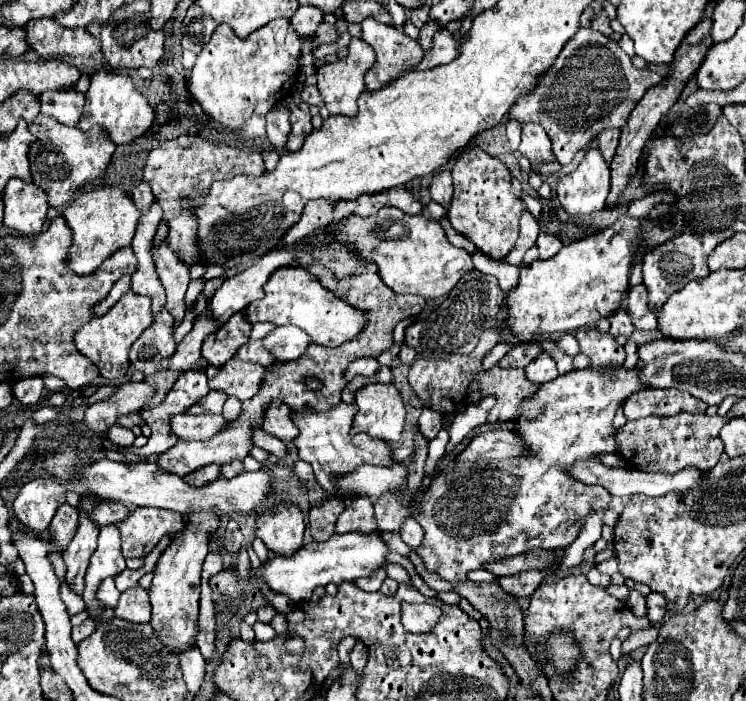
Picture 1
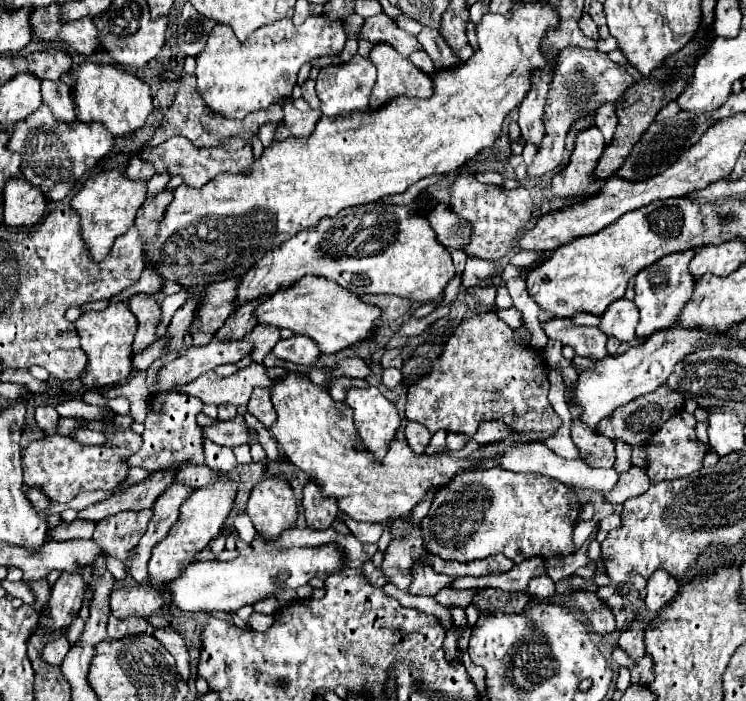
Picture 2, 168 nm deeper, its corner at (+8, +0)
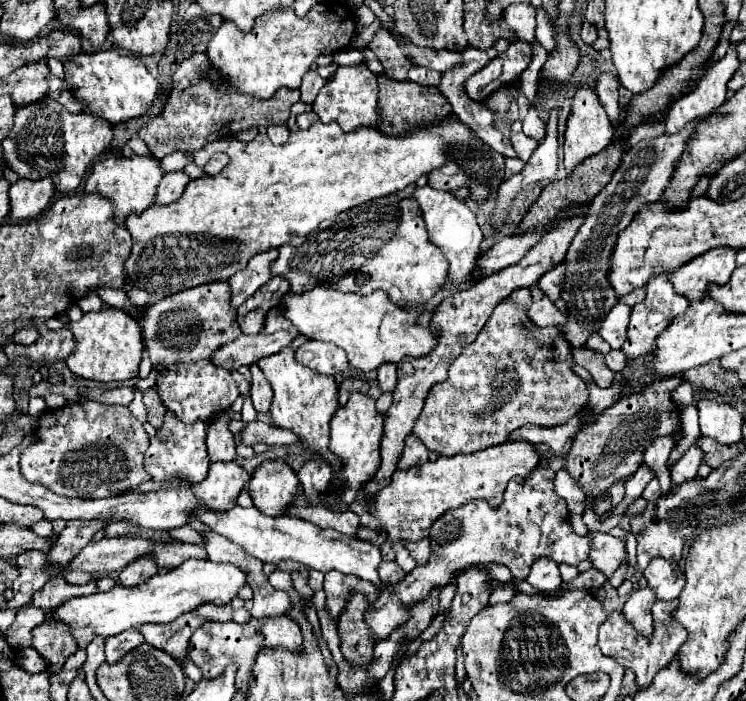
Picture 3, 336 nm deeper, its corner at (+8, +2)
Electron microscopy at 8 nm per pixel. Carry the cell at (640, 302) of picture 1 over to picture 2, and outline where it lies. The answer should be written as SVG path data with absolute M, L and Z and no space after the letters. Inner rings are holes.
M617 299L609 309L601 315L601 325L605 335L613 335L619 341L635 339L635 327L639 321L639 309L629 299Z

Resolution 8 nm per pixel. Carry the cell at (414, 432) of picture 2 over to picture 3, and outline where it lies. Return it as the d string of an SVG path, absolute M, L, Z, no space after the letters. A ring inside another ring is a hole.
M409 435L409 439L405 441L405 451L403 451L403 455L401 455L399 463L397 463L397 469L407 471L407 469L419 465L421 459L427 461L427 453L429 451L425 451L425 447L421 447L421 443L417 443L417 437Z

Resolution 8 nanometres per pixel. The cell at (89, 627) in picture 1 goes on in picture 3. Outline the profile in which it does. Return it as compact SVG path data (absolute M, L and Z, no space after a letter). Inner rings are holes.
M27 647L19 653L19 667L25 673L41 673L45 671L45 659L41 659L33 647Z

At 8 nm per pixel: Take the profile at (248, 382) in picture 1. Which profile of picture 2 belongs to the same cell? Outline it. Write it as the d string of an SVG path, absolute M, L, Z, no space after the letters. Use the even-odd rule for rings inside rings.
M249 365L245 369L239 369L231 377L219 377L213 371L203 373L195 381L177 387L177 391L189 393L189 395L199 397L205 403L213 403L213 405L221 405L221 403L245 405L255 387L273 389L275 383L277 381L267 375L265 365Z

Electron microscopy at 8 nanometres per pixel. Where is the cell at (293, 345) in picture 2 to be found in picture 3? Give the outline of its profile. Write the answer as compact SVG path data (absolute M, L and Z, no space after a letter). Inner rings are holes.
M307 341L297 349L295 357L301 365L323 375L337 375L349 367L347 355L339 347L323 341Z

